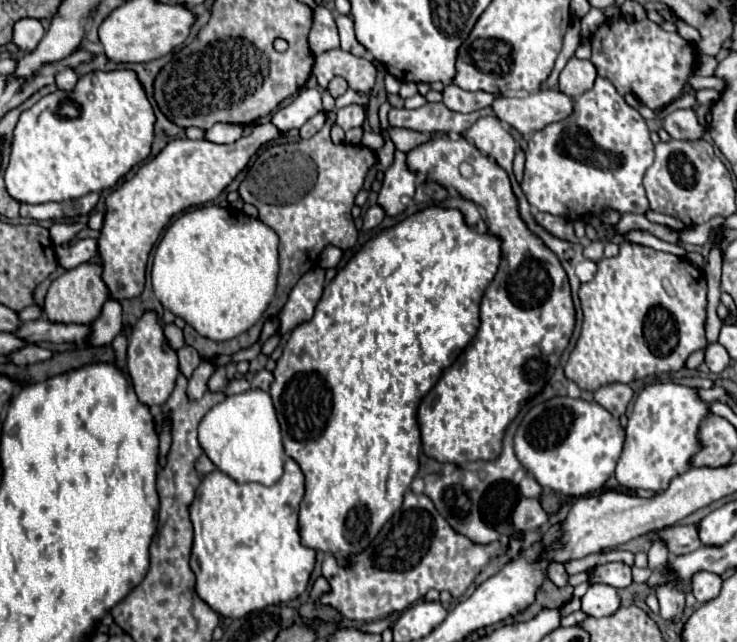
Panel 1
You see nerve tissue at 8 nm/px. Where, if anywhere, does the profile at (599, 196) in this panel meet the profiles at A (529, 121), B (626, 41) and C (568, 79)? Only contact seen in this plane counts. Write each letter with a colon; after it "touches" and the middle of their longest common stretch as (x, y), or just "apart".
A: touches (555, 121)
B: touches (611, 84)
C: touches (586, 90)

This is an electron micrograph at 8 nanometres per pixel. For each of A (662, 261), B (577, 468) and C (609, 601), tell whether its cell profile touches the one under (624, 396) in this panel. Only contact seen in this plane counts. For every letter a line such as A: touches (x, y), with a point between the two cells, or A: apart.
A: touches (609, 383)
B: touches (604, 408)
C: apart

